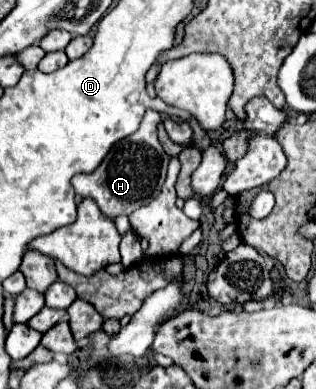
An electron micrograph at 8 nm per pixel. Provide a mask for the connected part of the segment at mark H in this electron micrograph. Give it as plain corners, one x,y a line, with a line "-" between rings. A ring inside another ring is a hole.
148,109
140,123
140,129
136,133
132,133
130,137
122,139
116,147
112,147
108,157
100,163
100,167
96,171
92,171
88,175
82,173
82,175
72,177
72,187
74,187
76,195
94,199
98,203
100,211
108,219
116,219
120,215
130,215
138,207
148,205
152,199
156,199
162,189
162,183
166,179
166,167
170,161
170,157
164,153
164,149
160,147
158,137
156,137
156,127
160,121
162,121
160,113
156,113
154,109

